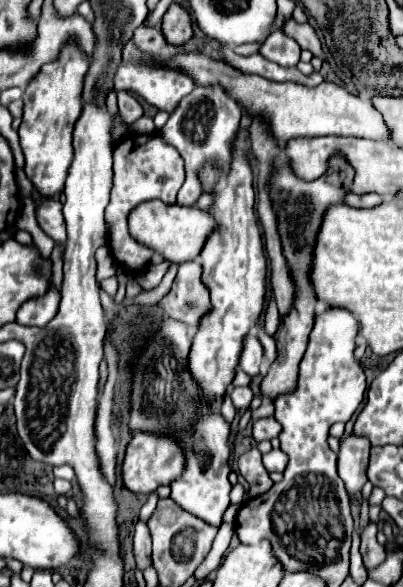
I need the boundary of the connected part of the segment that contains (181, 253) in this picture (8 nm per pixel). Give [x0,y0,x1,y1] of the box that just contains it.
[128,200,218,266]

